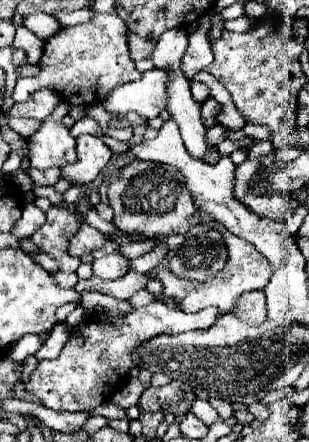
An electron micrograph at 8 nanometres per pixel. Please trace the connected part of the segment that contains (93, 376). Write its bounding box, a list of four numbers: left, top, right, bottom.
[25,303,219,411]

